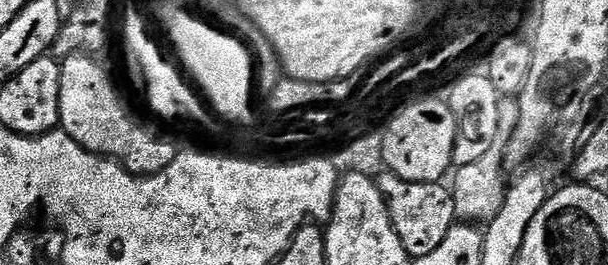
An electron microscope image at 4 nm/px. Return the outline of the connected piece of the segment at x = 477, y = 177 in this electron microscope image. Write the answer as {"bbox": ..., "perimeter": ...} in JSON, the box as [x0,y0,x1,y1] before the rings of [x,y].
{"bbox":[451,96,519,223],"perimeter":[[[501,96],[499,99],[499,131],[495,131],[495,143],[491,143],[491,148],[476,163],[456,166],[455,172],[452,174],[454,177],[451,192],[458,218],[466,217],[469,221],[488,223],[491,219],[495,219],[495,215],[499,215],[499,207],[503,207],[507,188],[505,149],[509,145],[511,135],[518,123],[519,107],[516,96]]]}

